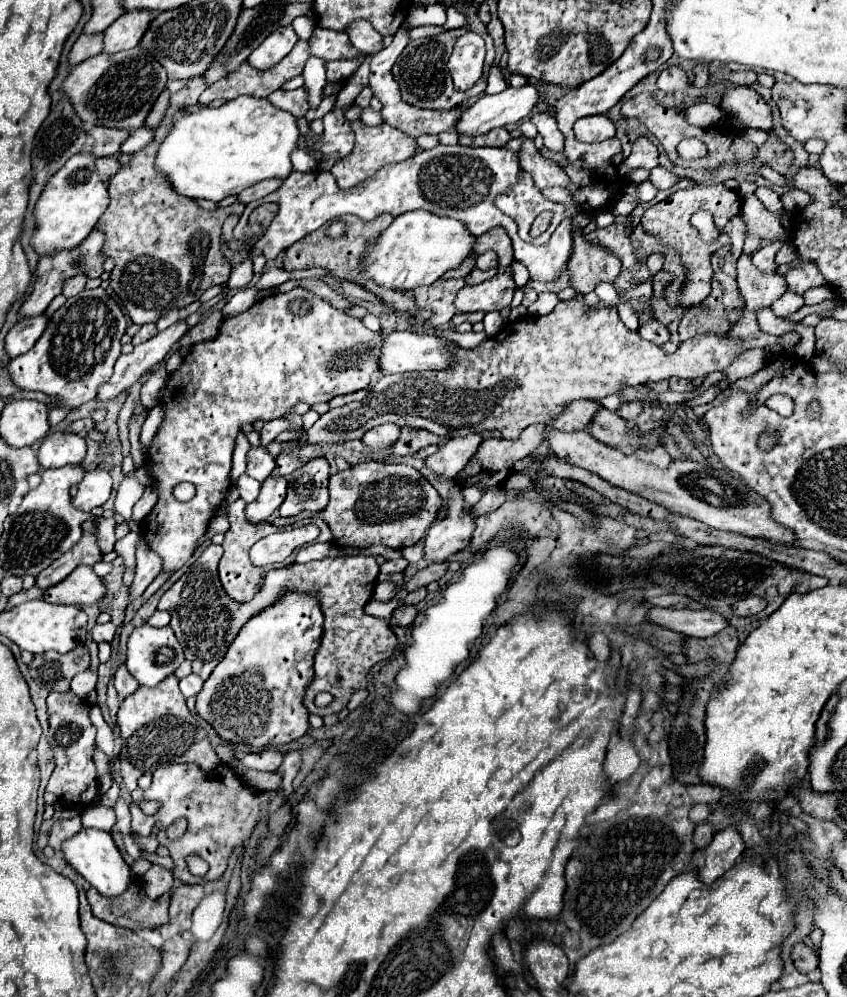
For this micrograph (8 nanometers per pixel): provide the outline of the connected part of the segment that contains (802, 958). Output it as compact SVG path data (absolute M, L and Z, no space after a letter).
M805 943L795 945L793 951L791 951L791 957L793 957L793 961L795 961L797 971L801 971L801 973L805 973L805 975L811 973L811 971L815 971L815 969L819 967L817 953L815 953L809 945L805 945Z

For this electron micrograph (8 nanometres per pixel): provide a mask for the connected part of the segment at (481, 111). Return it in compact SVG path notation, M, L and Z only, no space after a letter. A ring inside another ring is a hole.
M525 85L519 89L507 87L497 95L479 97L463 113L455 129L467 135L481 135L491 131L493 127L519 123L521 119L531 115L533 107L537 105L537 99L539 95L533 85Z

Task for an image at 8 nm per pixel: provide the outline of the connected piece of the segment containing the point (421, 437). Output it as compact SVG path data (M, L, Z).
M401 427L399 439L389 447L391 455L415 455L419 449L427 445L439 445L443 443L443 437L437 437L425 429L413 429L413 427Z

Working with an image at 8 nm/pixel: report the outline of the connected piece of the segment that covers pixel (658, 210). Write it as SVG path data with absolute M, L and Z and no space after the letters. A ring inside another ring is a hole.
M697 185L693 189L685 189L685 191L677 191L673 193L667 201L661 201L653 207L649 207L645 211L645 215L641 217L641 227L645 227L647 233L651 235L657 235L657 237L663 237L665 243L669 243L673 249L679 251L681 255L681 261L683 265L687 267L689 275L687 275L687 283L683 287L683 293L679 295L679 301L683 307L689 307L689 305L697 305L699 301L703 301L711 287L709 287L709 281L711 281L711 275L713 275L713 269L711 269L711 263L709 263L709 257L711 253L715 253L719 247L725 247L725 245L731 245L729 241L729 235L723 233L723 227L725 223L737 215L741 211L741 195L737 191L731 191L727 189L725 185ZM697 209L707 209L713 213L713 223L715 227L721 231L719 237L713 241L713 243L705 243L699 239L699 231L695 227L691 227L689 223L689 217L691 213L695 213Z

